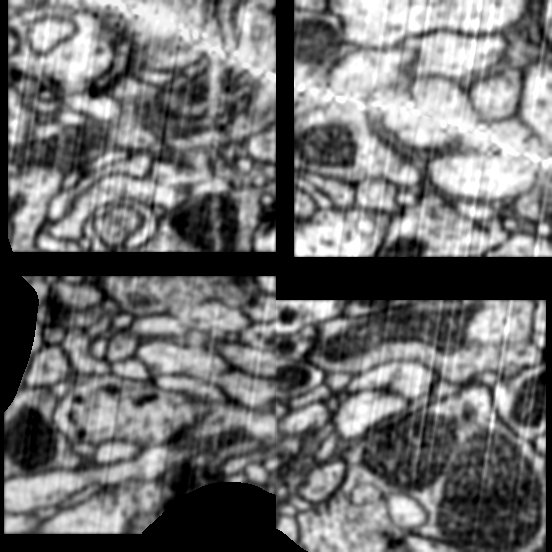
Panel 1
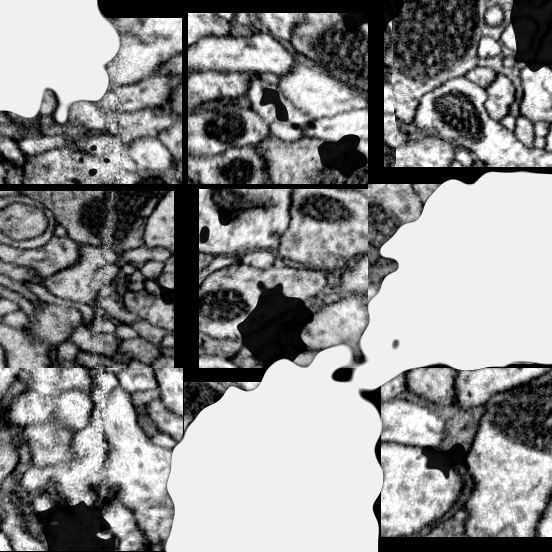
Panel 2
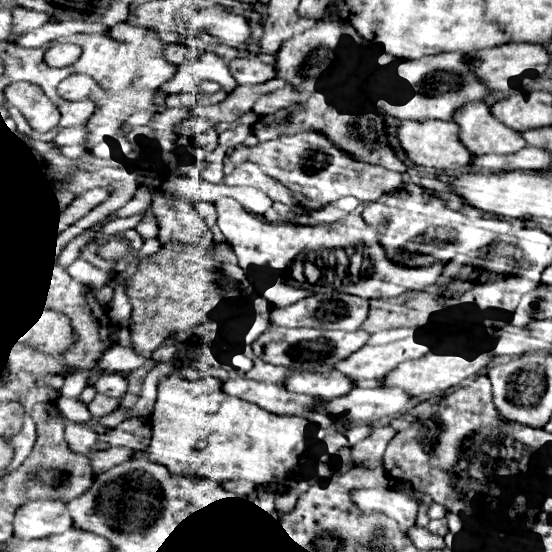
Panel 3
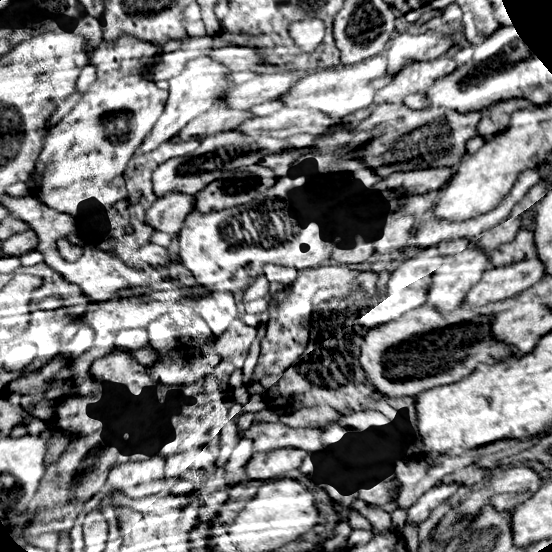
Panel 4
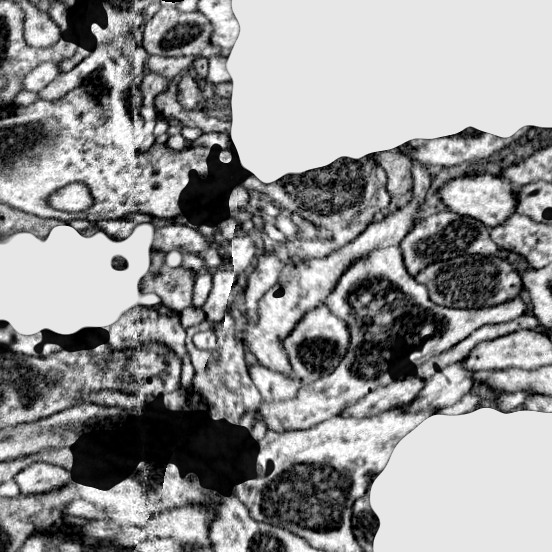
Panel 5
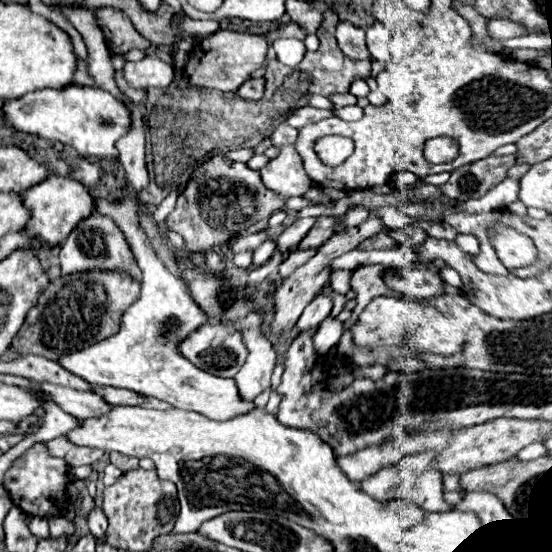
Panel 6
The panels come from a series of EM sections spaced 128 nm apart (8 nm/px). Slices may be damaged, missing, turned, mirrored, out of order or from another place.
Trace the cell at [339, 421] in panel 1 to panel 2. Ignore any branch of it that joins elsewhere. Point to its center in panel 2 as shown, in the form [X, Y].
[323, 96]

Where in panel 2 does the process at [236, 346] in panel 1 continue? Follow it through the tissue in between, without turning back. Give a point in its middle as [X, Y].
[197, 87]

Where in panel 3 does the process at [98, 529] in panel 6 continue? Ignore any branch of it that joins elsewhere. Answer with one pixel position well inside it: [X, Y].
[527, 390]

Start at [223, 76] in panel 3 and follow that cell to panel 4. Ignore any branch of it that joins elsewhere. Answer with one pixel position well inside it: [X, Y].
[241, 453]

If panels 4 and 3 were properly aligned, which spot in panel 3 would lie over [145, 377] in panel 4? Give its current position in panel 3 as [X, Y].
[137, 213]

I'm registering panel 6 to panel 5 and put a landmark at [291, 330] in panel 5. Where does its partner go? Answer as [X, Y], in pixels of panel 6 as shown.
[251, 342]

